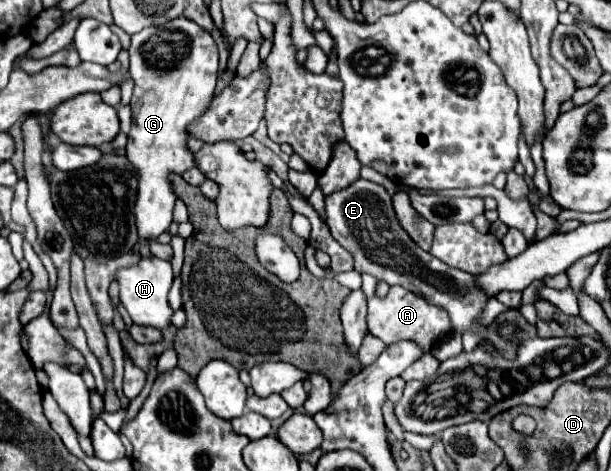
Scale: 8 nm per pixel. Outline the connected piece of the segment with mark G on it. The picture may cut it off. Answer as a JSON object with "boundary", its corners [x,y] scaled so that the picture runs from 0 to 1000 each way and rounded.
{"boundary":[[[293,34],[277,51],[234,59],[214,76],[211,157],[221,174],[214,238],[218,268],[208,301],[208,335],[227,361],[227,408],[221,429],[227,505],[257,505],[283,471],[290,416],[280,403],[277,369],[300,369],[319,352],[306,318],[306,268],[336,238],[352,200],[358,115],[349,76]]]}

